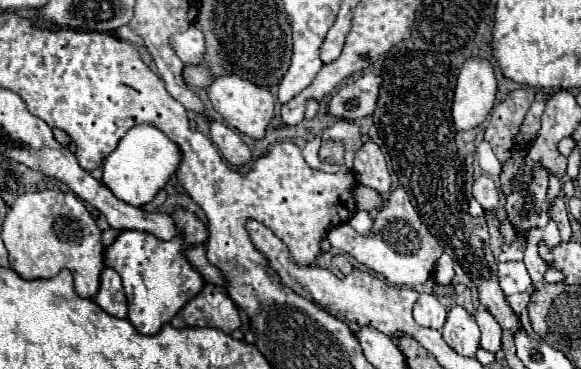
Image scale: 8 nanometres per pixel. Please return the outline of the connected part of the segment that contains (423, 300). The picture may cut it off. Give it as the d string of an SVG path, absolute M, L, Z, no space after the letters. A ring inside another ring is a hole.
M421 293L421 297L413 307L413 317L421 327L441 329L445 323L445 315L447 315L445 307L439 303L435 295L429 295L429 293Z

